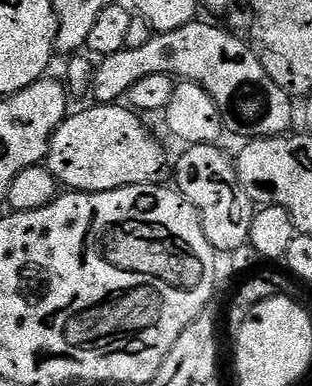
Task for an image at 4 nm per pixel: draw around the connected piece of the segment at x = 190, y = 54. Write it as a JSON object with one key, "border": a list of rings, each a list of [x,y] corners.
{"border":[[[193,21],[184,24],[182,28],[172,32],[151,34],[150,40],[144,45],[140,45],[140,49],[126,49],[117,51],[115,55],[105,56],[97,64],[94,73],[93,98],[98,98],[95,100],[99,104],[114,105],[125,96],[128,89],[132,89],[132,85],[144,81],[144,77],[168,75],[203,87],[220,109],[223,128],[229,134],[231,131],[232,134],[239,135],[242,141],[275,139],[278,135],[287,134],[293,128],[290,126],[294,123],[295,100],[292,96],[288,92],[282,91],[280,85],[276,85],[276,81],[272,81],[272,77],[268,77],[268,73],[264,73],[264,65],[260,65],[254,48],[245,38],[237,39],[232,32],[225,31],[222,27],[213,27],[210,23],[200,22]]]}

